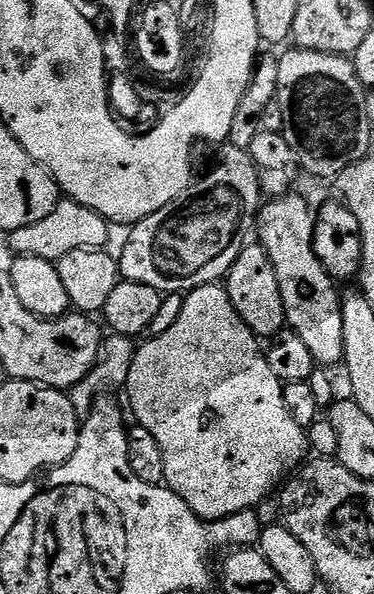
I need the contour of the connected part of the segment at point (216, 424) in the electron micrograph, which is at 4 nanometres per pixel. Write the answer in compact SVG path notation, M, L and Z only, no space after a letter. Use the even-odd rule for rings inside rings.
M225 286L198 287L183 299L186 300L183 301L182 308L179 309L178 316L174 319L174 324L163 335L148 340L143 347L141 344L135 350L134 360L126 378L124 394L130 398L130 407L134 410L135 417L138 418L135 419L137 426L148 429L152 433L152 437L156 437L156 442L160 444L160 453L164 453L165 486L169 487L171 491L175 491L186 502L188 509L192 509L192 513L196 513L202 519L207 521L228 519L241 511L257 508L260 501L271 498L283 486L287 476L307 458L305 455L308 455L308 435L300 425L296 425L296 421L292 421L292 413L288 413L288 409L284 405L284 393L282 392L284 385L278 380L276 373L272 373L272 369L268 369L266 353L258 336L252 334L248 325L244 325L244 321L236 313L236 309L232 309L232 301L228 297Z

